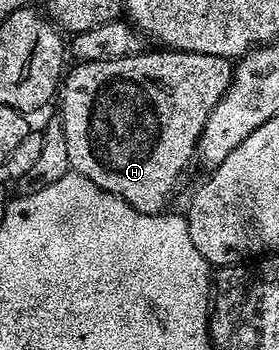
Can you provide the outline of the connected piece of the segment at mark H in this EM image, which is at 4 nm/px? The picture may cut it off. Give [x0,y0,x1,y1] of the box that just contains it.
[59,48,234,214]

